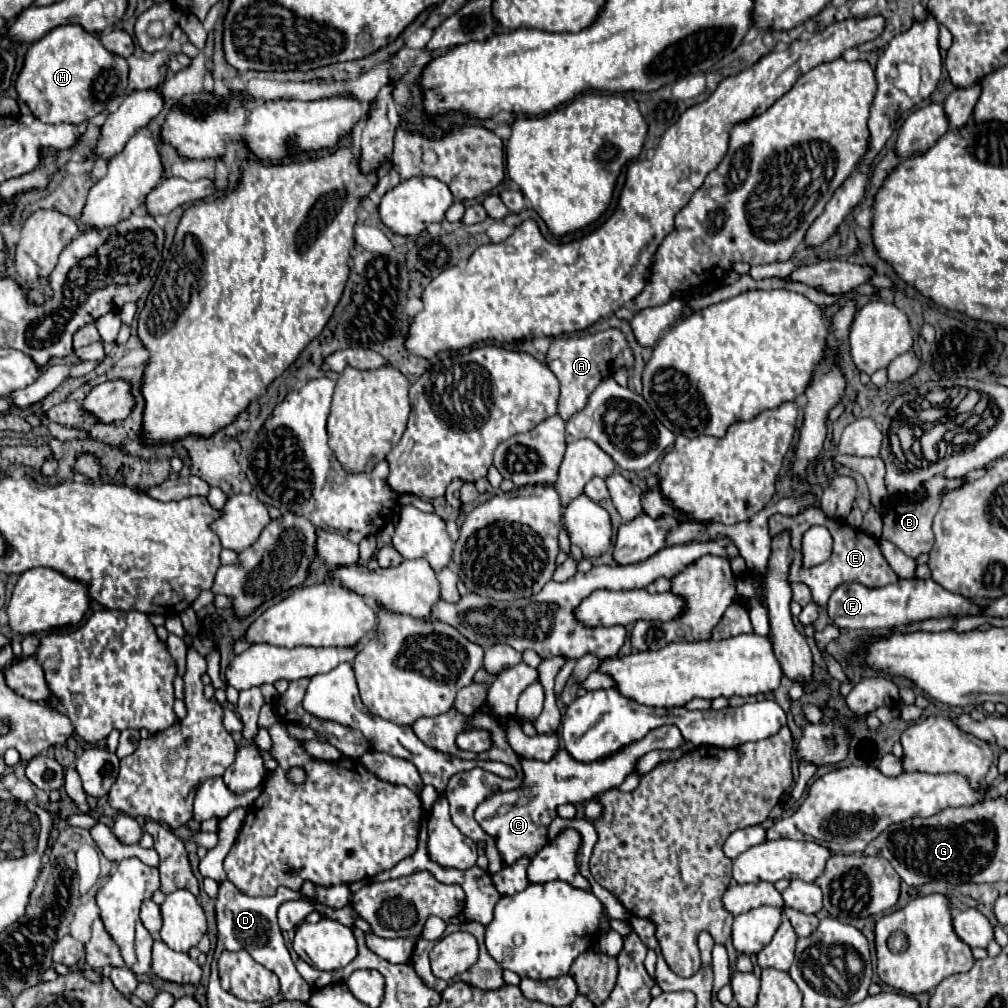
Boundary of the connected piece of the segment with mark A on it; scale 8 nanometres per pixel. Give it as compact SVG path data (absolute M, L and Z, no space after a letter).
M608 328L602 332L586 332L580 336L558 336L550 342L544 362L560 380L560 400L558 400L558 414L562 420L568 420L572 414L580 412L588 396L594 388L608 378L611 372L624 367L630 370L634 366L634 352L628 346L626 334L618 328Z

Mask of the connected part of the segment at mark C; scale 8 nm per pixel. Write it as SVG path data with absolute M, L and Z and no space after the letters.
M670 724L650 730L642 740L628 744L626 748L618 750L614 756L606 756L606 760L596 760L594 764L578 764L578 760L574 760L564 748L558 748L558 752L548 762L520 758L520 764L524 766L524 774L526 774L524 786L512 792L498 792L486 798L476 808L474 818L488 836L494 836L504 866L518 862L522 856L534 858L548 844L546 832L550 822L556 818L556 808L560 804L578 804L598 798L602 792L610 788L618 788L624 782L624 778L634 770L636 760L642 758L646 752L678 750L682 744L684 738L680 730L674 724Z

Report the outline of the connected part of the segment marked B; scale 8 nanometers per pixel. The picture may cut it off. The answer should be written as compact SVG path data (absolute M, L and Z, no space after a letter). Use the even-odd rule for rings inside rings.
M932 476L930 480L926 480L926 484L922 484L926 488L926 496L918 502L902 502L902 500L894 500L888 502L882 510L882 522L884 522L884 530L882 530L882 538L890 540L892 544L896 544L904 554L908 554L910 558L918 558L924 552L924 538L926 538L926 552L930 552L932 544L934 544L934 534L932 534L932 518L938 510L938 504L942 500L942 492L950 492L954 488L960 488L964 484L964 478L954 478L954 480L946 480L946 476Z

